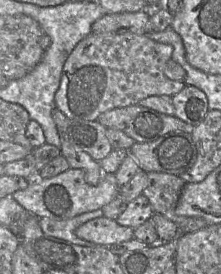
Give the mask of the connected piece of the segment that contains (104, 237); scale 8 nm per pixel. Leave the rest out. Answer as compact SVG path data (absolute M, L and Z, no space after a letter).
M105 216L91 219L75 230L75 234L84 240L99 246L110 246L134 238L134 229L122 226L116 220Z

